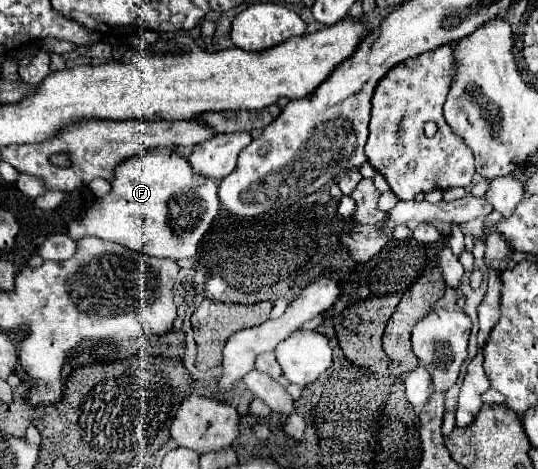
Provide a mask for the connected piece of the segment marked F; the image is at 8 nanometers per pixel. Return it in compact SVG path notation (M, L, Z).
M157 148L121 162L115 168L115 180L111 182L111 192L99 198L81 222L71 222L67 234L73 240L85 236L99 236L103 240L117 242L121 246L157 258L171 258L171 260L193 258L197 254L199 240L209 230L213 218L219 214L220 207L217 182L199 178L191 170L189 162L181 158L177 152L169 148Z

